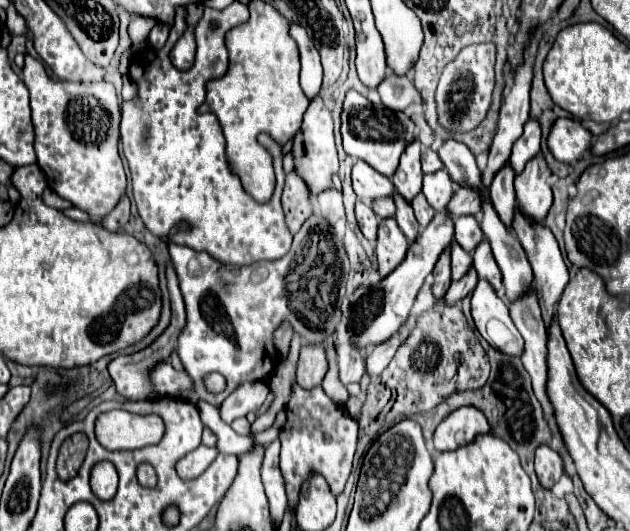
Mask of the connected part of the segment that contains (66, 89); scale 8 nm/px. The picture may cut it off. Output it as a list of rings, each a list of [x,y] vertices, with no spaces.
[[[27,55],[23,81],[31,95],[35,125],[37,165],[47,175],[49,187],[73,207],[89,213],[97,225],[125,195],[125,171],[117,151],[119,99],[111,83],[69,83],[51,79],[41,61]]]

